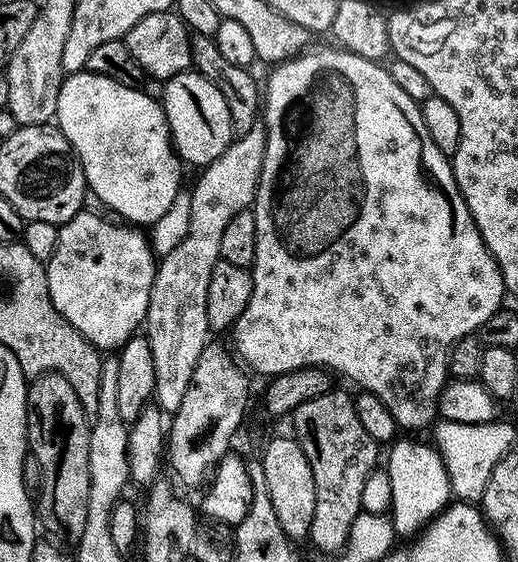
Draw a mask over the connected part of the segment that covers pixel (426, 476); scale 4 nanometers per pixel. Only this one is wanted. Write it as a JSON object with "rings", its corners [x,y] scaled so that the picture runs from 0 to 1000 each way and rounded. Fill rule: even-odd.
{"rings":[[[766,783],[749,795],[747,835],[755,854],[755,920],[759,938],[770,954],[819,945],[820,938],[869,899],[871,867],[867,842],[855,826],[851,808],[820,786],[774,786]]]}

